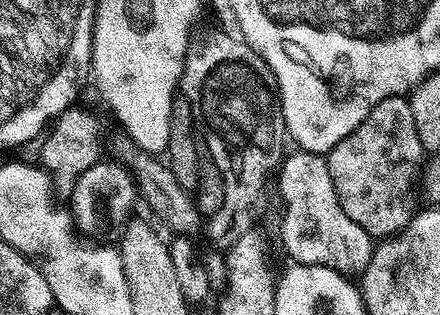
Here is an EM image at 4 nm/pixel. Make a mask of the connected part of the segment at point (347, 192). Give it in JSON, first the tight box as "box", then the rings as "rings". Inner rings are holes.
{"box":[325,97,424,240],"rings":[[[405,97],[380,100],[376,108],[368,112],[366,119],[355,130],[348,132],[340,144],[336,144],[325,155],[328,172],[332,176],[332,184],[344,212],[364,228],[375,240],[392,238],[401,233],[410,223],[416,213],[414,198],[410,193],[418,182],[418,173],[424,170],[424,151],[420,137],[417,136],[415,121],[412,118],[412,108]]]}

